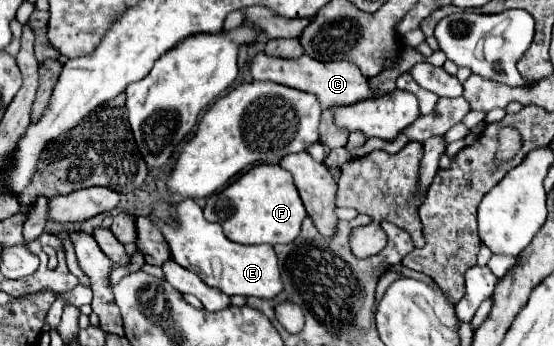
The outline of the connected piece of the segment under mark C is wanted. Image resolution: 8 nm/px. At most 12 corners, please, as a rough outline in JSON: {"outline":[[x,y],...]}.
{"outline":[[258,51],[250,73],[314,93],[324,109],[370,97],[350,61]]}

